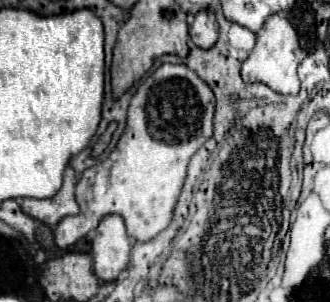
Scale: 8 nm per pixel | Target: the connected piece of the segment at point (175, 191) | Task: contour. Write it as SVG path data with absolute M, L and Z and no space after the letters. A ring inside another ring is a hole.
M163 64L143 80L131 98L127 126L115 150L99 164L87 168L77 182L81 212L67 216L55 228L55 243L67 249L87 232L95 230L101 218L117 212L125 218L129 236L147 242L167 228L175 202L181 194L189 158L213 134L215 96L211 88L185 64Z

